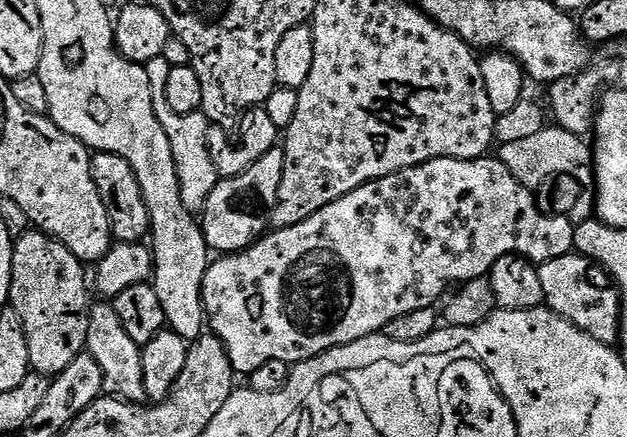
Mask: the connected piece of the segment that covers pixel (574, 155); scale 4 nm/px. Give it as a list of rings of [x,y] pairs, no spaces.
[[[546,126],[537,134],[516,142],[500,145],[497,158],[503,162],[515,179],[530,190],[540,189],[554,176],[569,175],[580,182],[592,177],[592,147],[584,137],[567,132],[558,126]]]

